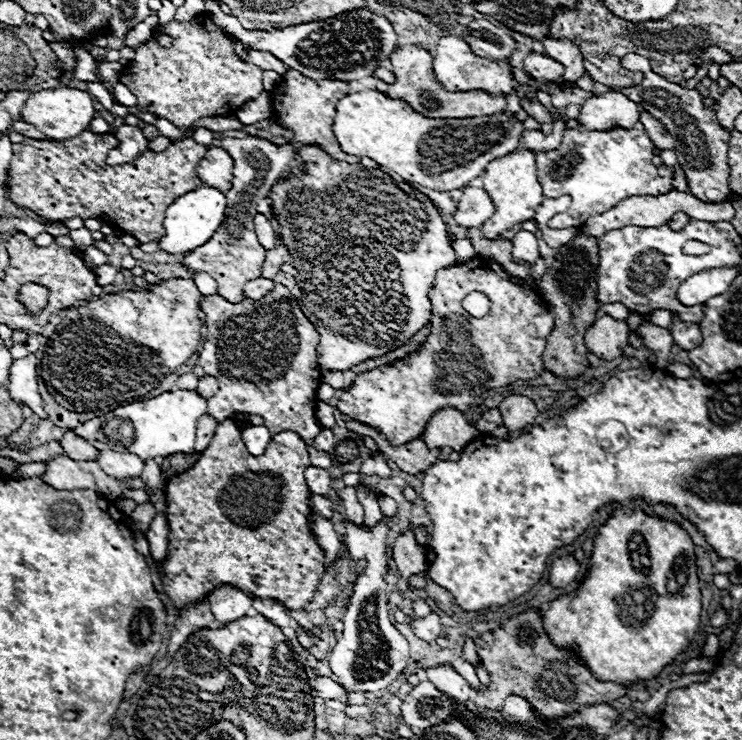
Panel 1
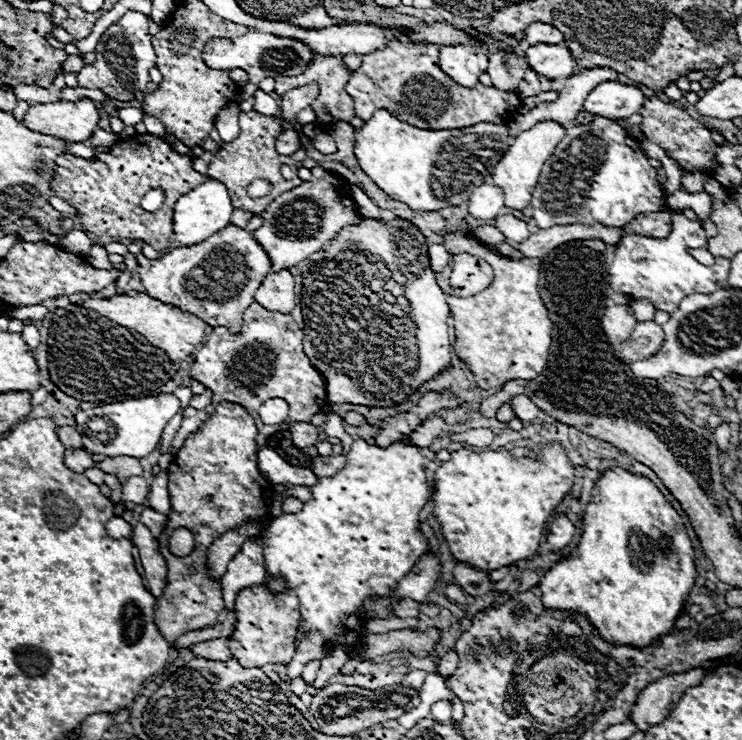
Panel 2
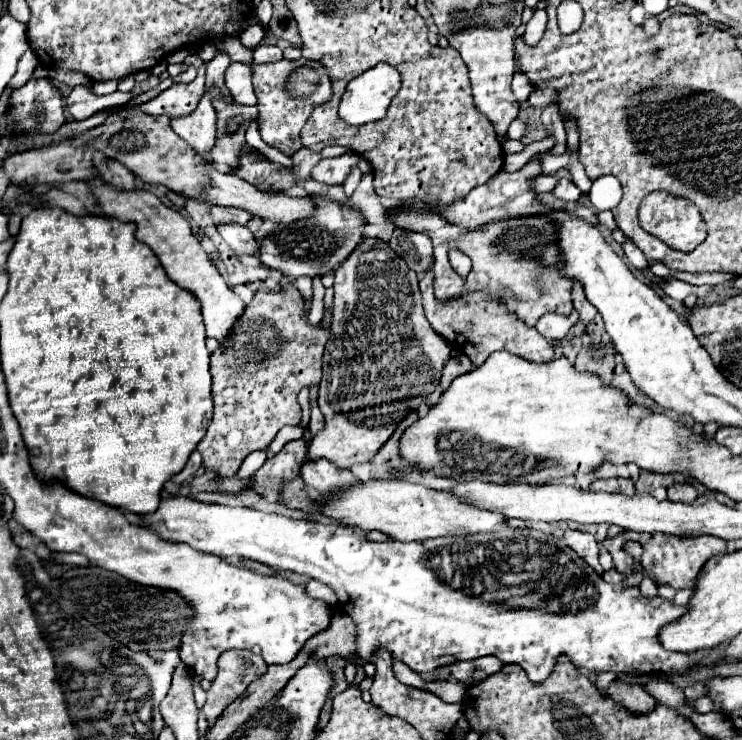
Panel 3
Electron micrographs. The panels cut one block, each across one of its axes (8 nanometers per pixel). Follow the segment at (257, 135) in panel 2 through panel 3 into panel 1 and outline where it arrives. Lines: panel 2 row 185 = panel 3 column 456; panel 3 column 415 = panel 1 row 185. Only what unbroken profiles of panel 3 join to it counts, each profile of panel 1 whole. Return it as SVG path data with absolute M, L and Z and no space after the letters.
M208 148L206 156L196 166L196 174L206 186L214 186L220 192L226 192L232 188L232 168L234 162L226 150Z

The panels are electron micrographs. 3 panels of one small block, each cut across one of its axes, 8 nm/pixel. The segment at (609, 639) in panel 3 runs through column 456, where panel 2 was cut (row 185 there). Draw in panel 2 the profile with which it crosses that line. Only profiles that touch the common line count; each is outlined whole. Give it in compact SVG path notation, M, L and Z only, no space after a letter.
M596 116L590 124L570 126L552 156L554 160L548 160L540 172L530 202L538 228L594 222L622 228L636 214L664 208L664 192L656 180L656 170L648 164L638 142L608 118Z

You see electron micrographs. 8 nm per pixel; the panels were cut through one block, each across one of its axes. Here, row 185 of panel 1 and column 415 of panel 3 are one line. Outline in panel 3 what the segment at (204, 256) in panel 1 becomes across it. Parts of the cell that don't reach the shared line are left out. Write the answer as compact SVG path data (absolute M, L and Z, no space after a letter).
M400 232L400 236L392 240L392 248L416 274L424 274L432 268L434 254L428 236L420 232Z

